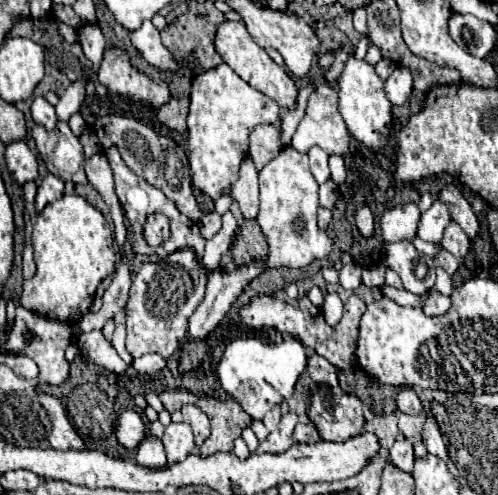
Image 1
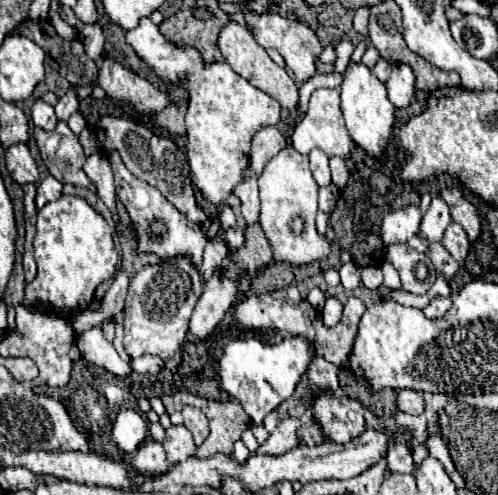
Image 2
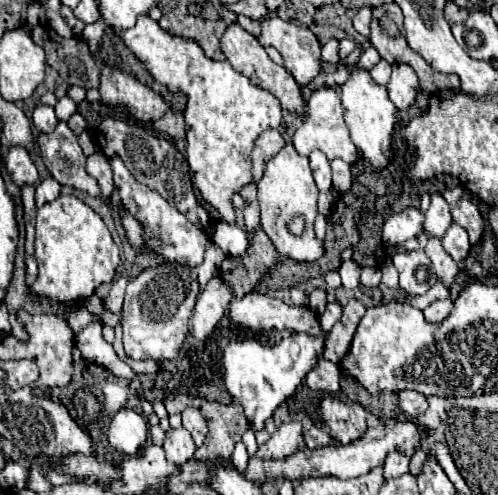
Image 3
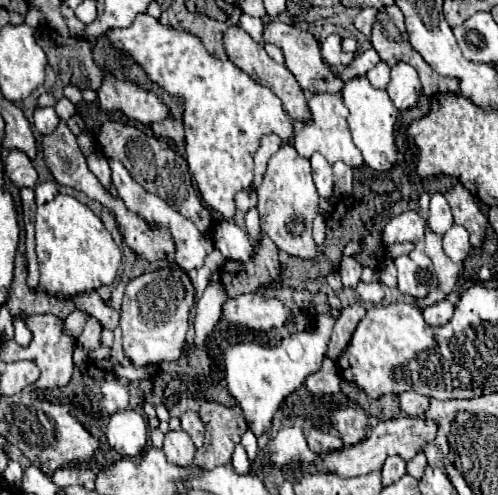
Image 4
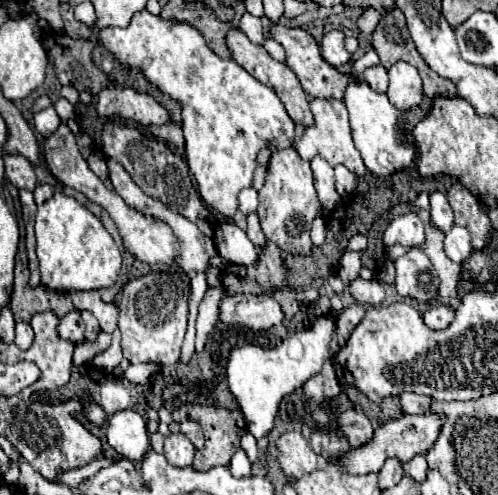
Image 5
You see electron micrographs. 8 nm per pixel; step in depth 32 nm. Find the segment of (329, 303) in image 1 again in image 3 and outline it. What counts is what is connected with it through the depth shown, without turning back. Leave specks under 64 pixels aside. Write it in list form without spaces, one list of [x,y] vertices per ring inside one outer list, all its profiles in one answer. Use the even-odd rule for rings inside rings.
[[[330,302],[330,304],[326,306],[326,312],[318,316],[322,330],[324,330],[324,332],[330,332],[330,328],[340,320],[340,316],[342,316],[342,306]]]

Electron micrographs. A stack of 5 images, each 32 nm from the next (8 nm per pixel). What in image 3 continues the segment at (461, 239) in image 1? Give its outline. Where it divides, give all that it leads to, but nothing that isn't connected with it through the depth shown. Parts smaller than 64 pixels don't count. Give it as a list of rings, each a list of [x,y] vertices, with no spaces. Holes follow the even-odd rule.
[[[452,224],[448,228],[448,232],[444,234],[442,238],[442,244],[444,244],[444,250],[454,258],[454,262],[462,262],[466,256],[468,256],[468,250],[470,250],[470,242],[468,242],[468,234],[466,230],[460,226],[460,224]]]

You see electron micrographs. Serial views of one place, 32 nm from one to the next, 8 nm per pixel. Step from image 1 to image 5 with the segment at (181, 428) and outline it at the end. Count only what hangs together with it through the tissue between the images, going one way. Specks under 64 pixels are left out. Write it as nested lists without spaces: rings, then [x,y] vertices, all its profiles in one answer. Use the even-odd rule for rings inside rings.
[[[170,434],[164,442],[164,456],[168,460],[168,464],[176,466],[176,468],[188,468],[192,466],[196,448],[194,444],[184,436],[184,434]]]

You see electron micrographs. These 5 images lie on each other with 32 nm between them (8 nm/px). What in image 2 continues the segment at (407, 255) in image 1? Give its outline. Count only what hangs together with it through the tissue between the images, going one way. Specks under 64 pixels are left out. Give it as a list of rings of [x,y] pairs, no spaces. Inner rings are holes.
[[[406,244],[388,246],[386,248],[386,258],[398,270],[402,288],[408,290],[408,292],[412,292],[412,294],[424,294],[424,292],[428,292],[430,286],[436,280],[436,270],[434,270],[430,258],[426,254],[422,254],[422,252],[416,252],[412,248],[408,248]],[[420,264],[424,264],[428,268],[428,276],[424,280],[416,278],[416,268]]]

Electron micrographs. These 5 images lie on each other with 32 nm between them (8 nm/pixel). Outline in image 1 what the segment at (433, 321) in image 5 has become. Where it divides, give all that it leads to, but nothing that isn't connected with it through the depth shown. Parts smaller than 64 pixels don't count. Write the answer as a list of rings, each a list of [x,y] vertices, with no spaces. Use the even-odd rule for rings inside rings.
[[[428,292],[426,294],[426,304],[423,304],[422,310],[426,316],[442,316],[450,308],[450,296],[442,296],[438,292]]]

